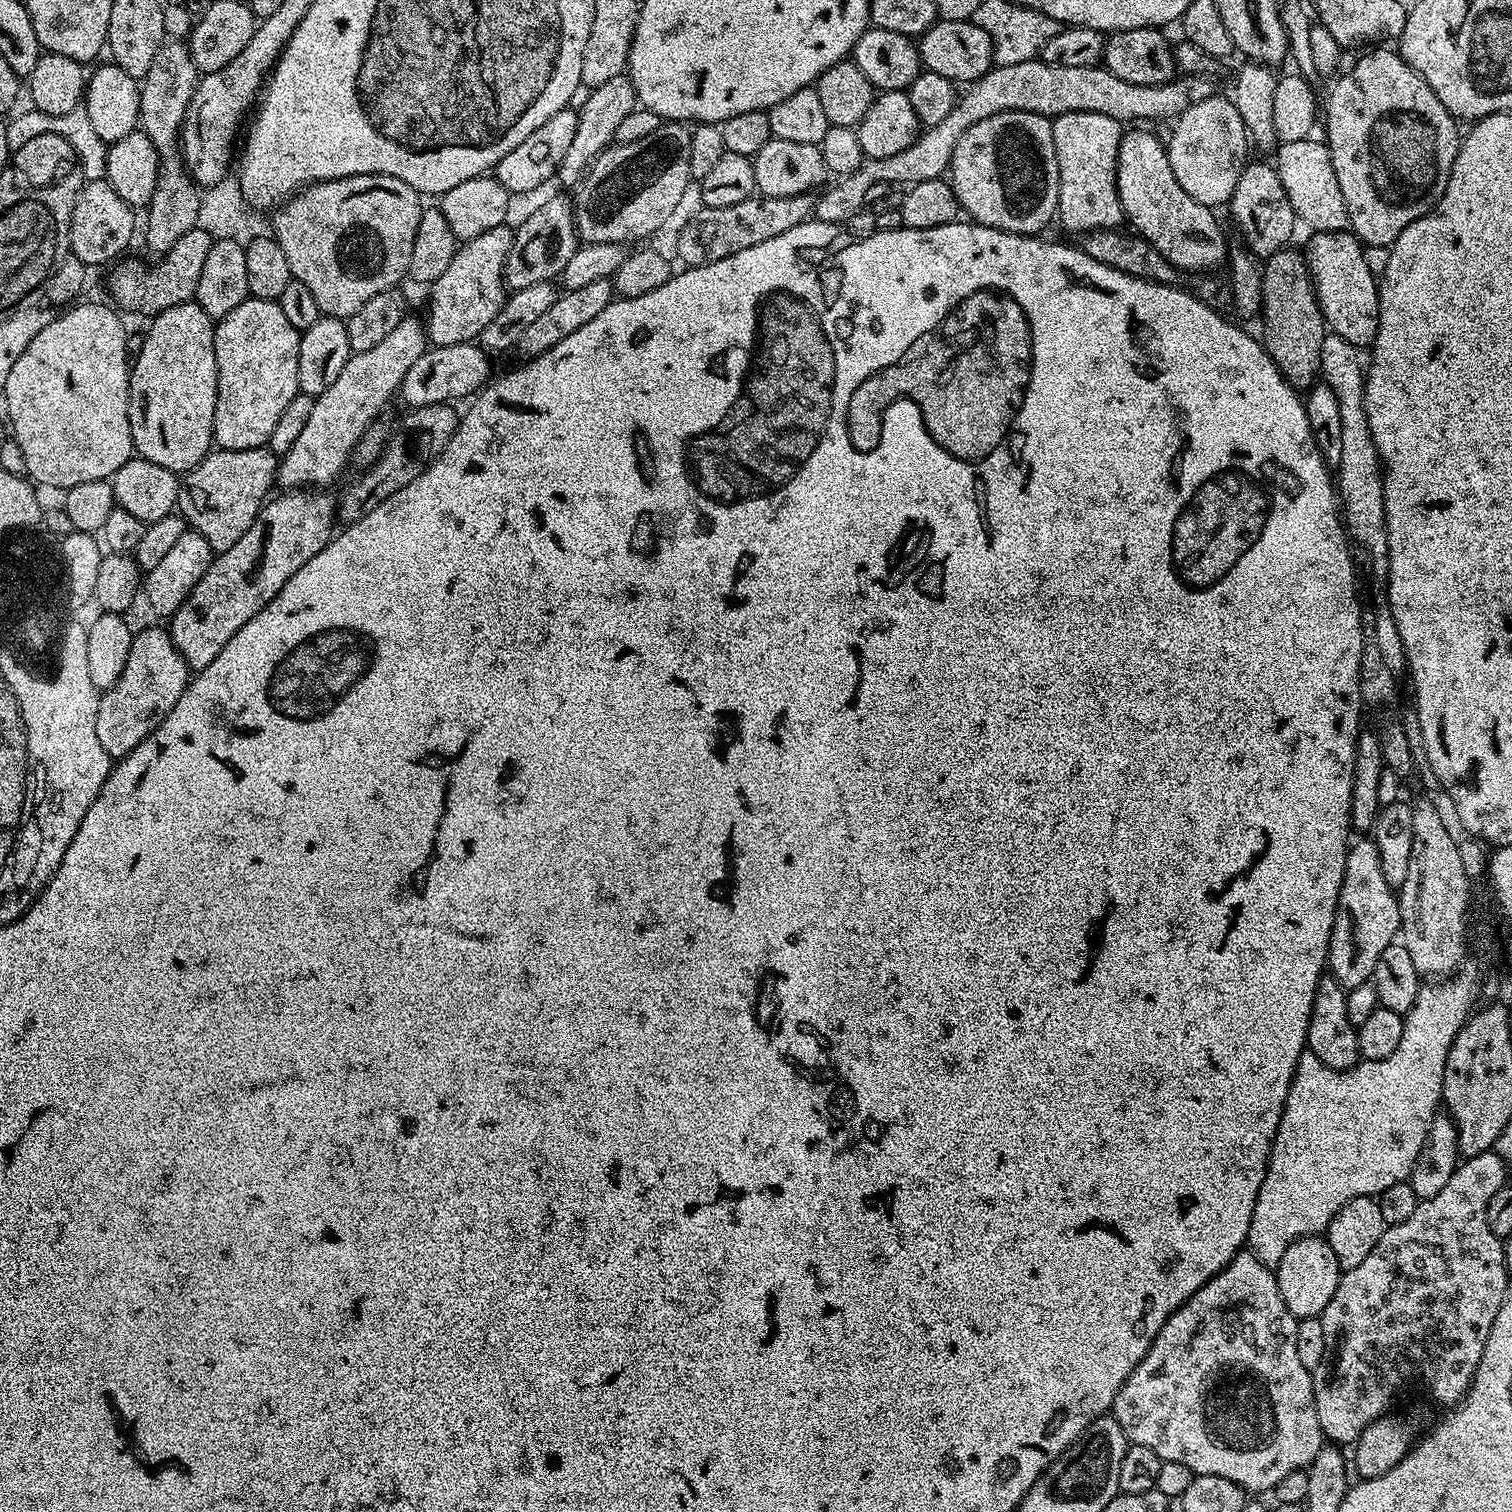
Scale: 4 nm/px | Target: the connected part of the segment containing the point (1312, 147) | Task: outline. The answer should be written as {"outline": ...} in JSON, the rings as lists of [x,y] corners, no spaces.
{"outline":[[[1308,137],[1280,144],[1274,154],[1274,167],[1290,199],[1291,208],[1303,225],[1305,223],[1315,232],[1345,231],[1348,228],[1348,211],[1334,173],[1333,159],[1327,143],[1316,139]]]}

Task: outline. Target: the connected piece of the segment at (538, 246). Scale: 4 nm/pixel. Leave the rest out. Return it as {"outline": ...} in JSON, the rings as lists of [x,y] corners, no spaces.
{"outline":[[[571,195],[552,196],[540,204],[515,229],[510,254],[504,263],[504,283],[509,289],[534,286],[534,282],[555,281],[578,247],[576,209]]]}

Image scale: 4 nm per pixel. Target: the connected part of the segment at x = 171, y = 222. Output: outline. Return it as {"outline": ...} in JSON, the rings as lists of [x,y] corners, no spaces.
{"outline":[[[164,42],[154,54],[150,68],[142,79],[140,89],[139,127],[154,142],[160,155],[158,182],[154,194],[146,206],[148,217],[143,217],[144,244],[155,254],[163,254],[182,238],[191,228],[197,227],[201,206],[201,189],[194,183],[184,164],[184,153],[180,151],[180,127],[184,124],[190,98],[196,89],[198,73],[187,43]]]}

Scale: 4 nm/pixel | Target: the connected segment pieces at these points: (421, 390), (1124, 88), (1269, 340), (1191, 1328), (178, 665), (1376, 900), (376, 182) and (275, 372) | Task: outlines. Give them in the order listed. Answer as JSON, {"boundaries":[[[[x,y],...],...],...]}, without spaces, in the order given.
{"boundaries":[[[[479,343],[455,344],[454,346],[432,346],[406,370],[406,378],[400,384],[399,399],[408,403],[409,409],[457,402],[463,396],[479,393],[493,375],[489,353]]],[[[1035,58],[1014,65],[995,65],[982,78],[971,81],[968,88],[956,97],[954,110],[942,118],[942,122],[925,127],[916,141],[902,154],[890,154],[890,158],[865,159],[858,170],[839,177],[836,184],[829,183],[819,193],[814,204],[815,219],[827,224],[843,225],[860,207],[865,207],[866,190],[872,183],[886,182],[893,186],[911,186],[918,182],[941,179],[949,171],[954,146],[970,130],[986,118],[1003,112],[1033,112],[1055,118],[1071,112],[1093,112],[1106,114],[1121,122],[1127,120],[1168,120],[1175,121],[1187,110],[1189,104],[1202,102],[1214,95],[1214,88],[1204,74],[1188,74],[1158,86],[1134,86],[1114,78],[1103,66],[1058,66]]],[[[1295,247],[1283,248],[1267,257],[1262,264],[1260,289],[1262,298],[1260,307],[1264,316],[1264,336],[1262,343],[1278,370],[1287,378],[1289,384],[1297,390],[1307,390],[1317,383],[1320,373],[1320,351],[1326,335],[1324,315],[1316,300],[1316,289],[1312,287],[1312,278],[1308,274],[1308,265],[1303,251],[1295,252]]],[[[1241,1250],[1217,1276],[1207,1280],[1181,1308],[1170,1314],[1162,1330],[1158,1330],[1142,1362],[1138,1362],[1130,1378],[1126,1378],[1122,1390],[1118,1390],[1110,1415],[1116,1419],[1118,1426],[1122,1426],[1128,1441],[1154,1450],[1154,1454],[1158,1454],[1158,1458],[1162,1461],[1182,1462],[1182,1466],[1190,1466],[1192,1473],[1198,1476],[1230,1478],[1230,1482],[1240,1485],[1248,1494],[1268,1492],[1271,1488],[1278,1487],[1291,1472],[1296,1472],[1299,1468],[1300,1471],[1307,1469],[1314,1454],[1318,1454],[1318,1450],[1326,1443],[1314,1406],[1312,1372],[1306,1366],[1302,1366],[1301,1360],[1298,1359],[1297,1323],[1296,1317],[1290,1314],[1290,1310],[1286,1310],[1286,1302],[1282,1302],[1275,1271],[1269,1265],[1263,1264],[1251,1250]]],[[[167,627],[137,631],[132,637],[126,666],[122,666],[122,674],[118,674],[118,682],[100,692],[96,725],[102,750],[106,750],[113,761],[130,754],[130,750],[143,742],[160,725],[164,716],[170,714],[174,702],[178,702],[188,688],[189,679],[188,664],[174,646],[171,631]]],[[[1360,838],[1348,849],[1346,858],[1346,874],[1342,878],[1342,890],[1338,894],[1338,906],[1334,914],[1334,926],[1330,934],[1328,947],[1327,971],[1344,989],[1357,988],[1371,981],[1374,966],[1378,966],[1378,958],[1382,958],[1382,950],[1397,939],[1400,930],[1400,902],[1397,893],[1386,882],[1386,874],[1382,874],[1382,858],[1378,858],[1378,846],[1371,838]]],[[[358,174],[345,180],[322,180],[301,188],[287,202],[271,213],[271,235],[282,246],[292,279],[306,282],[314,302],[325,316],[353,316],[374,294],[397,287],[408,275],[410,254],[414,254],[414,234],[418,234],[418,218],[422,211],[421,193],[393,176]]],[[[255,298],[246,299],[234,306],[234,310],[230,310],[230,314],[226,314],[215,325],[215,330],[216,409],[212,439],[219,447],[230,450],[263,448],[267,445],[270,434],[274,434],[274,426],[278,426],[282,410],[286,410],[286,406],[290,406],[292,399],[300,392],[298,350],[301,333],[290,326],[277,301]]]]}

